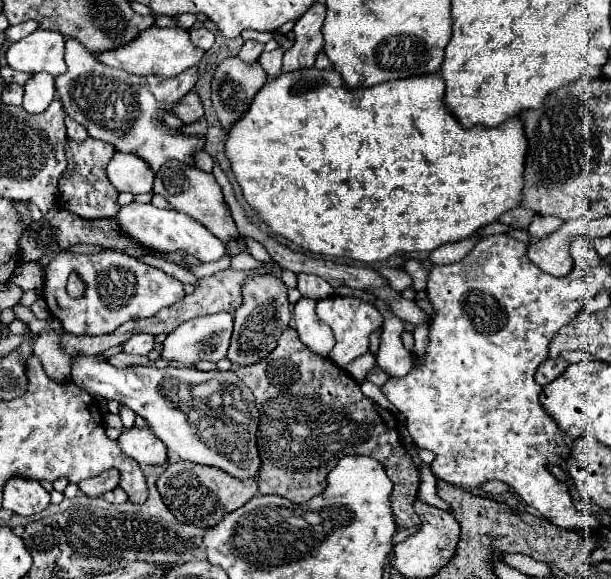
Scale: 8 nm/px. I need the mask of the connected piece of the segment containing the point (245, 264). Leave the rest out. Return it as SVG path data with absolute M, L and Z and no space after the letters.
M242 252L238 254L238 256L234 256L234 258L232 258L230 266L232 266L232 270L252 270L264 266L270 267L271 264L257 261L248 252Z

